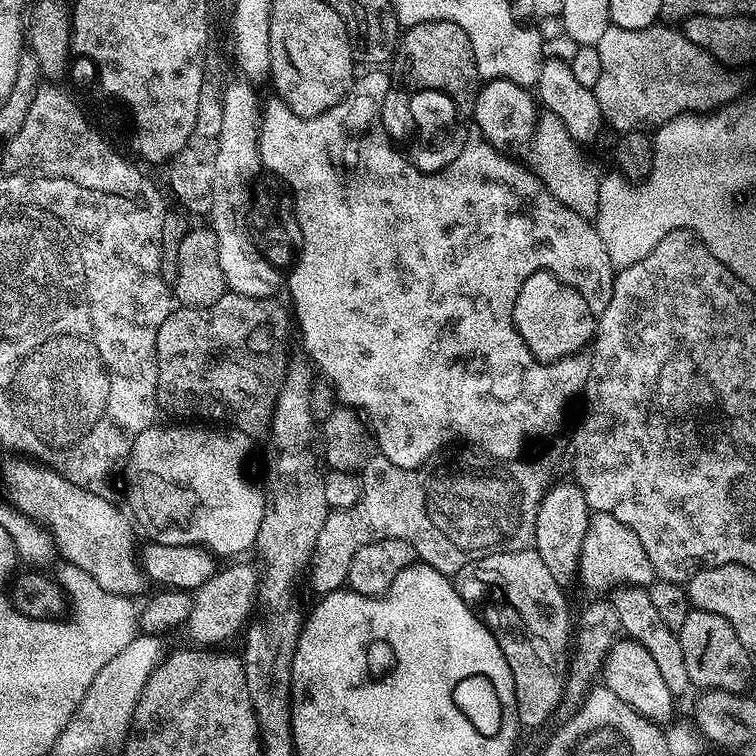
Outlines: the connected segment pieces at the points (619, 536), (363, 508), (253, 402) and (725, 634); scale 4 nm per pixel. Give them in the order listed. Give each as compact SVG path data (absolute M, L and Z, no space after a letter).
M592 512L588 517L586 538L582 542L580 555L579 579L584 580L588 588L604 588L635 584L647 586L652 583L654 573L650 566L650 558L646 558L646 550L642 550L642 542L638 542L638 534L630 530L618 518L605 512Z
M373 454L364 464L360 477L360 497L352 508L329 511L326 522L322 526L322 534L318 534L318 542L314 542L310 580L320 594L335 594L345 587L350 562L354 558L356 548L361 544L378 542L386 538L402 538L414 546L417 557L431 566L433 572L448 574L460 572L465 566L481 560L488 555L490 546L506 536L512 528L514 520L514 496L512 486L504 478L468 478L468 462L458 464L440 464L437 468L399 468L386 457Z
M228 290L225 291L222 298L218 298L218 302L214 302L210 306L202 306L201 308L185 308L180 306L168 315L166 322L162 322L162 326L158 330L158 338L156 339L156 369L158 370L156 402L159 411L161 413L169 412L172 416L205 416L208 419L205 421L208 422L229 420L227 423L231 427L242 430L248 436L253 438L259 438L259 436L267 437L272 426L272 415L274 414L276 399L284 385L284 379L288 373L288 361L290 359L290 353L288 353L288 320L290 324L290 312L287 307L284 309L282 305L275 304L276 302L272 298L243 297L242 294Z
M693 608L690 614L686 614L686 622L678 630L680 641L682 642L682 658L686 662L686 674L688 683L693 689L715 690L725 694L740 694L748 684L748 679L752 676L752 660L749 650L744 648L742 642L736 637L734 626L722 617L721 614L708 613L706 610Z

